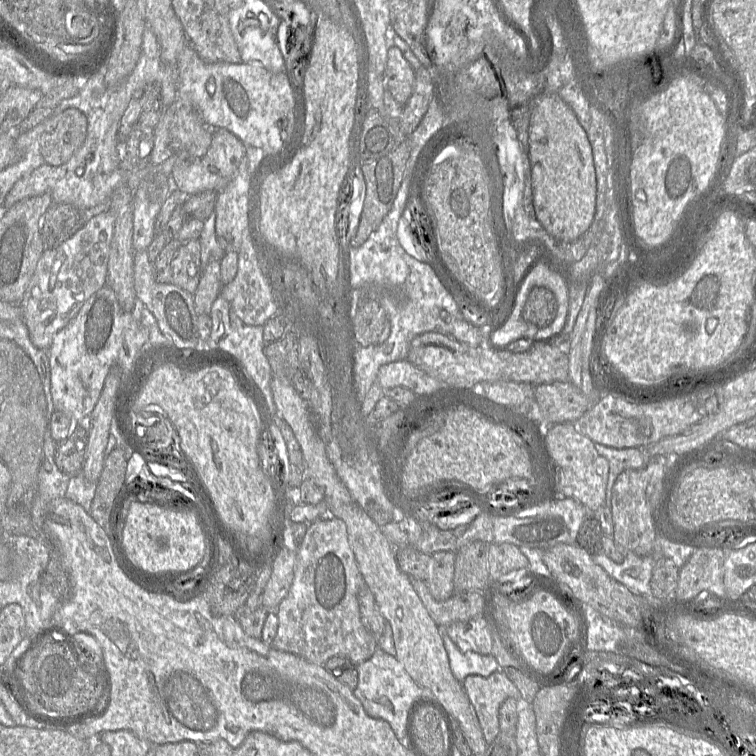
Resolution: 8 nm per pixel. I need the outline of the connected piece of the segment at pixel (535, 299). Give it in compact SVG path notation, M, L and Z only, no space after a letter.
M535 286L530 291L522 310L522 318L537 327L546 327L556 318L557 299L554 293L543 286Z

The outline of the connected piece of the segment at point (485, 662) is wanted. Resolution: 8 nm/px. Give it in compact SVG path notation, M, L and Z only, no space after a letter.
M441 628L441 638L448 655L451 672L459 682L462 683L468 675L488 677L500 669L497 659L492 654L461 651L446 633L446 628Z

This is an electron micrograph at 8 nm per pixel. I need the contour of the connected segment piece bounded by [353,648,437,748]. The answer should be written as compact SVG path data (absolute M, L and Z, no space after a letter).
M377 648L372 657L357 665L358 684L353 693L362 704L366 714L374 719L387 722L396 738L405 748L407 724L414 706L424 700L435 699L429 689L418 685L393 656Z

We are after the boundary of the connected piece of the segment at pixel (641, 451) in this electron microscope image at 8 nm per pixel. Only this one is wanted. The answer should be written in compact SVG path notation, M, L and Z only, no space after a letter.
M595 443L597 451L609 462L609 475L606 487L606 504L611 504L613 486L617 477L627 469L646 467L653 456L645 448L615 448L602 443Z

